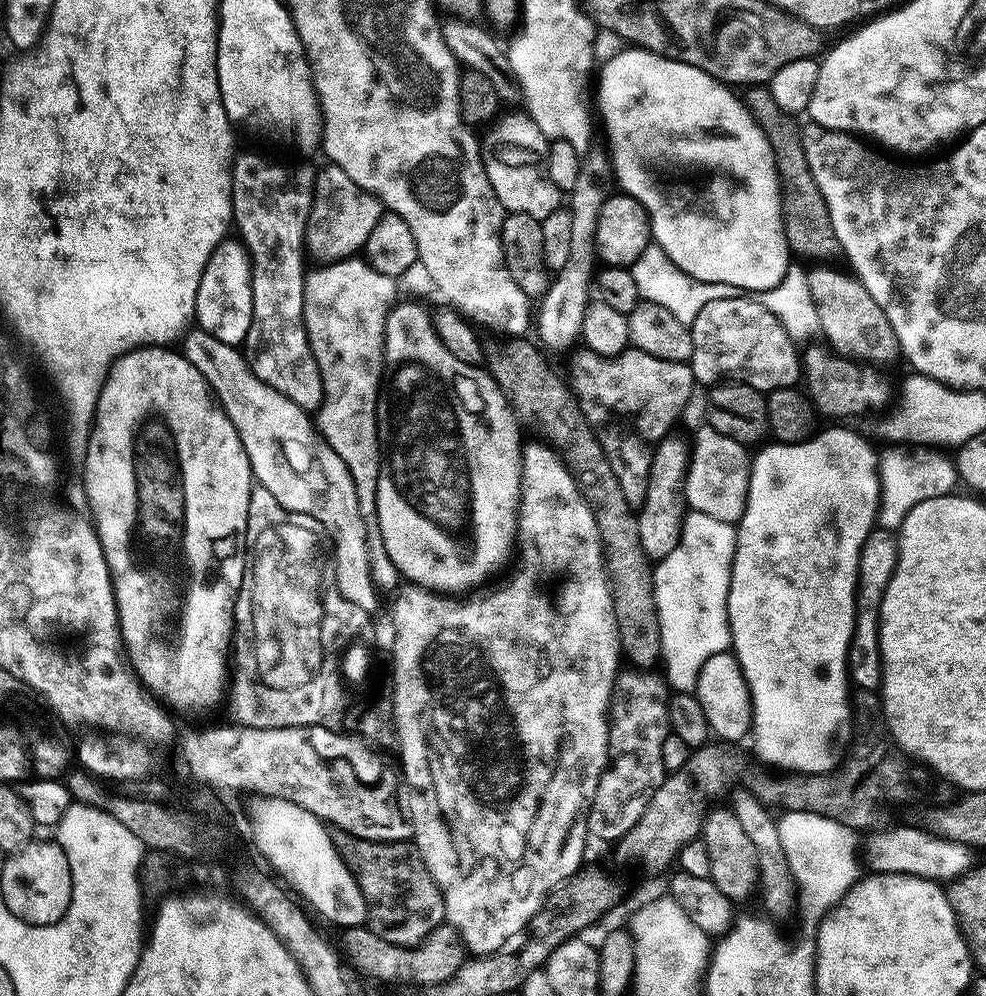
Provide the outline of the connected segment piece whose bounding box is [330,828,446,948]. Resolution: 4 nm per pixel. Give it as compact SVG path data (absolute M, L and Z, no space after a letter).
M332 828L330 835L332 844L338 850L342 862L350 870L352 877L358 882L358 886L364 895L364 901L368 907L367 927L372 930L374 936L381 936L386 942L394 943L398 948L415 948L424 943L436 927L445 923L444 899L440 893L440 887L434 882L426 862L421 858L420 851L412 842L377 842L363 840L349 832L343 832L340 828Z

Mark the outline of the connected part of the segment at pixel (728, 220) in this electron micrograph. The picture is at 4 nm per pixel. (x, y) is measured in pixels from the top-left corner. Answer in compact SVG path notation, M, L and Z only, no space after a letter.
M635 46L625 47L625 52L616 52L604 64L600 72L600 85L596 88L596 104L604 119L604 132L608 135L608 148L612 151L612 168L621 184L623 195L635 196L648 215L651 239L667 254L687 276L693 276L707 284L738 286L745 293L766 291L782 279L790 263L788 239L784 233L784 210L780 207L780 179L776 173L774 154L770 142L756 127L756 120L747 112L743 101L732 94L729 85L715 80L710 74L698 70L681 60L671 60Z

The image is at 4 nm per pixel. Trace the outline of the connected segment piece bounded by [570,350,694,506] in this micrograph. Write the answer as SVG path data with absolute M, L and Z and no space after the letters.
M580 350L576 356L576 378L571 381L570 388L573 393L579 388L588 388L586 394L602 394L600 400L610 406L594 408L612 408L610 412L616 414L616 420L624 418L624 424L614 422L614 428L606 428L604 424L592 429L610 462L610 470L614 470L618 478L618 492L619 495L624 495L621 496L623 503L633 506L643 504L656 446L671 433L668 431L675 426L676 419L683 414L684 407L692 396L694 381L691 367L687 363L670 362L635 350L625 350L613 358Z

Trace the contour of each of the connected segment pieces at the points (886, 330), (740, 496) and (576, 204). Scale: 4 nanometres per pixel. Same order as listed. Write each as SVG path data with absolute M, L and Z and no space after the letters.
M828 264L809 267L807 275L810 296L817 312L815 323L824 331L827 343L833 349L857 357L869 356L872 360L892 360L901 355L900 343L894 334L894 326L890 326L890 318L886 318L882 306L870 298L870 290L862 286L857 276L848 270L843 272L840 268L831 268Z
M701 426L696 437L690 440L682 487L685 505L691 511L710 514L710 518L735 525L748 505L751 465L750 452L745 445L734 438L726 438L726 434L718 434L718 430Z
M581 174L574 190L570 193L570 211L572 225L570 226L570 258L562 270L555 273L549 283L548 293L539 297L540 304L540 340L548 348L568 348L572 343L580 340L582 318L586 314L590 303L588 284L593 283L596 256L596 219L602 210L606 199L606 191L588 174Z

